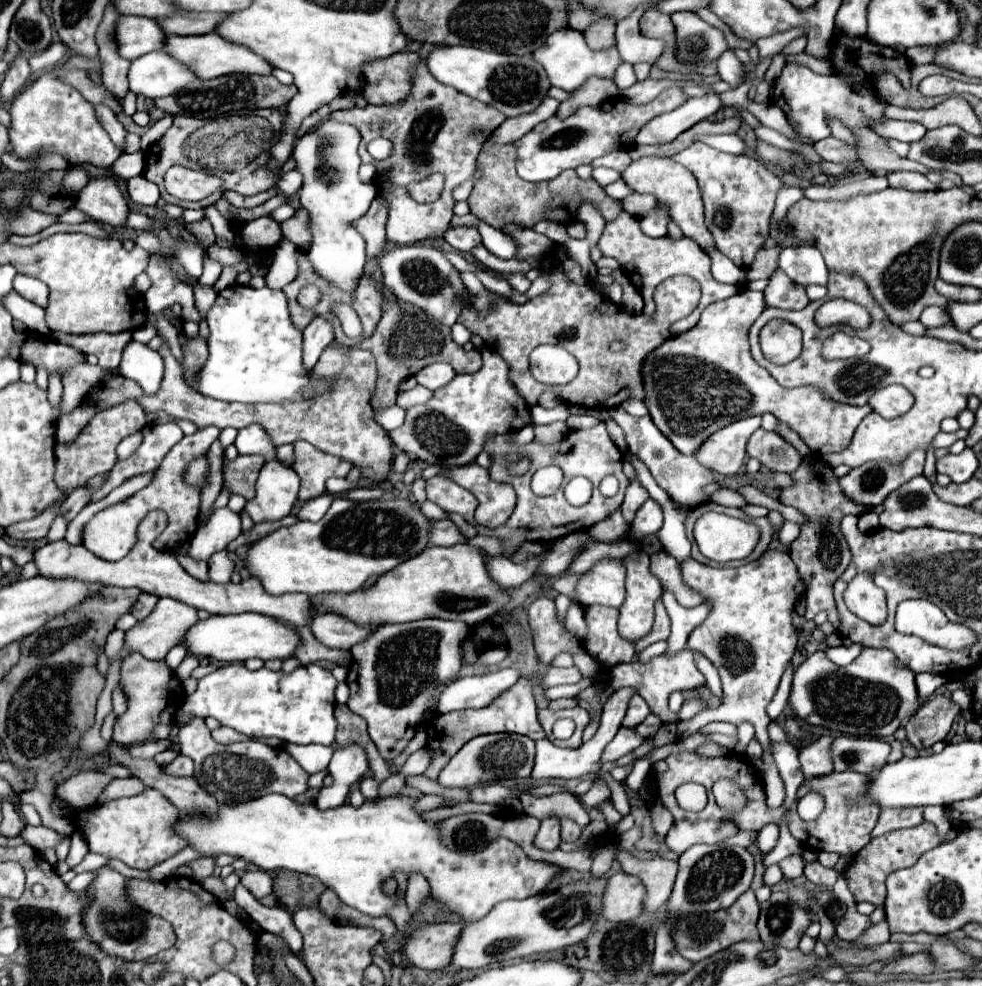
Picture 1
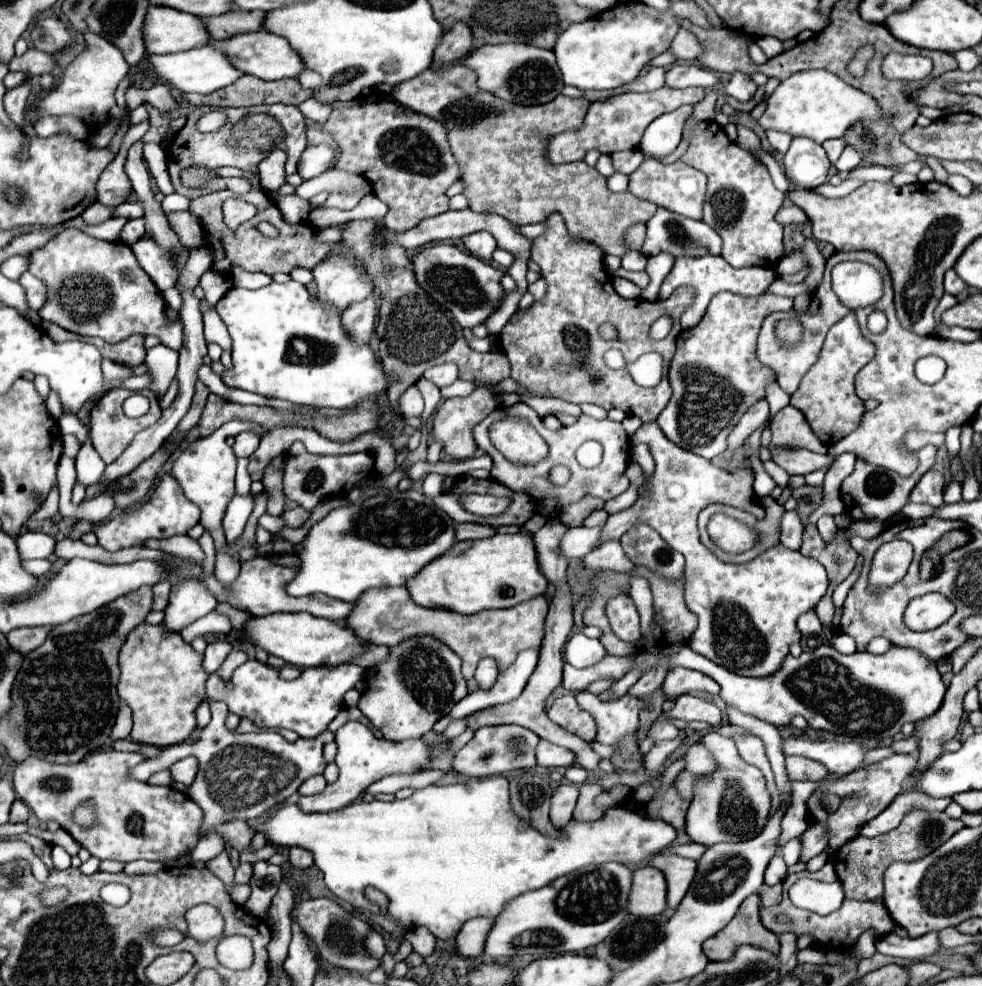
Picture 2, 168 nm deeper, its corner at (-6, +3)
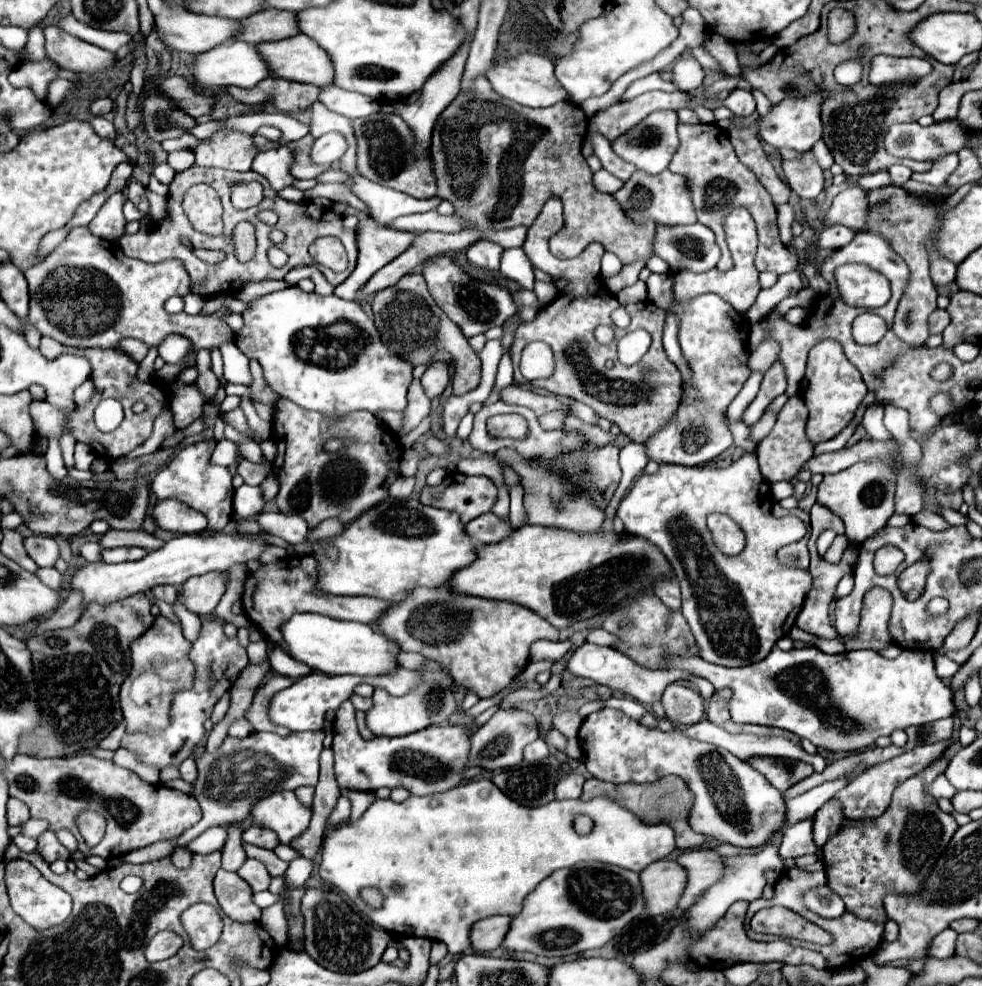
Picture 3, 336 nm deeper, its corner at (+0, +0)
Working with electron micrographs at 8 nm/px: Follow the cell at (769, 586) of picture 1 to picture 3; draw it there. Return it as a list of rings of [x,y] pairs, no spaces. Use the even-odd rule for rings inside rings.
[[[745,453],[727,469],[661,463],[657,473],[645,475],[635,481],[633,489],[625,495],[617,509],[617,517],[623,519],[627,533],[647,537],[669,559],[683,593],[681,613],[697,639],[701,657],[709,663],[723,667],[745,667],[763,661],[773,649],[775,641],[779,637],[785,637],[795,625],[795,619],[803,607],[805,595],[811,587],[809,571],[779,565],[775,553],[779,547],[801,539],[807,529],[805,523],[797,517],[773,517],[773,503],[775,499],[771,493],[771,483],[763,479],[755,455]],[[711,513],[725,513],[731,519],[739,519],[739,527],[747,535],[747,545],[739,555],[729,557],[713,545],[711,533],[707,529],[707,515]]]

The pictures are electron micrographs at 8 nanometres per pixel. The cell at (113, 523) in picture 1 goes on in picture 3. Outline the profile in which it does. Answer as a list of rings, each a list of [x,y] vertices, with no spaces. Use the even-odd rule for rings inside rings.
[[[175,499],[159,501],[153,509],[153,519],[165,531],[199,533],[207,529],[207,517]]]

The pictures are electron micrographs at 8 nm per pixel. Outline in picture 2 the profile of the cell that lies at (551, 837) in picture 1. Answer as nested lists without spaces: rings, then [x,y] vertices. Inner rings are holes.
[[[561,784],[555,790],[555,794],[551,798],[551,824],[557,830],[561,830],[565,824],[569,824],[577,796],[579,796],[579,790],[573,784]]]

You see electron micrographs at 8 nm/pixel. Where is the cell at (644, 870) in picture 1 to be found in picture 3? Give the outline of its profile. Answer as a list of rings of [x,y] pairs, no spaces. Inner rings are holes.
[[[699,849],[699,851],[685,851],[677,857],[677,863],[681,863],[687,869],[687,889],[679,901],[679,909],[691,907],[707,887],[715,885],[723,877],[723,857],[717,855],[711,849]]]

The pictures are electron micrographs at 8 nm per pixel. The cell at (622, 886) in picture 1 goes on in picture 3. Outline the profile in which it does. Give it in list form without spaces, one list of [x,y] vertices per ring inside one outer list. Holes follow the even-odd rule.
[[[661,859],[651,865],[647,865],[641,871],[641,885],[643,885],[643,897],[645,897],[645,907],[651,915],[661,915],[677,909],[677,901],[681,899],[685,885],[687,885],[687,871],[673,859]]]

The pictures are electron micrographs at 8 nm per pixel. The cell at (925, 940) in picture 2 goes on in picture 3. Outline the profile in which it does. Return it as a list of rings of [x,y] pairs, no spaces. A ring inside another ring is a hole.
[[[945,929],[941,931],[935,941],[931,943],[931,949],[929,949],[929,955],[931,957],[937,957],[937,959],[945,959],[945,957],[951,957],[955,953],[955,941],[957,941],[957,931],[953,929]]]

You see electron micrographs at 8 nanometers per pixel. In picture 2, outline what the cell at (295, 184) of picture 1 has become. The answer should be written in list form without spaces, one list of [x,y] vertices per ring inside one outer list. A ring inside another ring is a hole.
[[[321,144],[321,146],[309,146],[301,160],[299,160],[299,168],[297,168],[297,174],[303,178],[303,180],[311,180],[319,174],[323,174],[331,164],[333,164],[333,158],[335,158],[335,152]]]

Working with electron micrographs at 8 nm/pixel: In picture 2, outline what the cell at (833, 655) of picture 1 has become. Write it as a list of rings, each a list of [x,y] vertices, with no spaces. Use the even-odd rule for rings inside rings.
[[[873,638],[869,644],[867,644],[867,652],[871,652],[871,654],[883,654],[883,652],[887,652],[887,648],[891,648],[891,642],[889,640],[885,640],[885,638]]]

